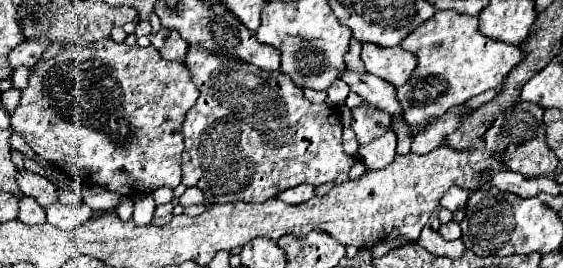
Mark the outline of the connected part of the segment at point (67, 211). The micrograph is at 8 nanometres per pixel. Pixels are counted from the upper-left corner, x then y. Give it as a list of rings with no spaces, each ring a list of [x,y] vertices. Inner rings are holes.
[[[56,201],[46,207],[46,221],[64,231],[88,221],[90,217],[92,217],[92,209],[84,201],[74,203],[74,205],[62,205]]]

